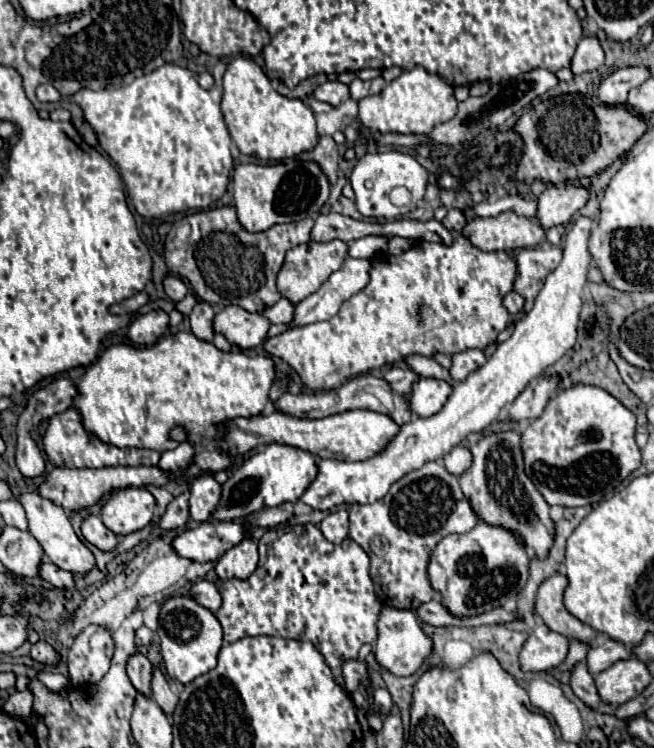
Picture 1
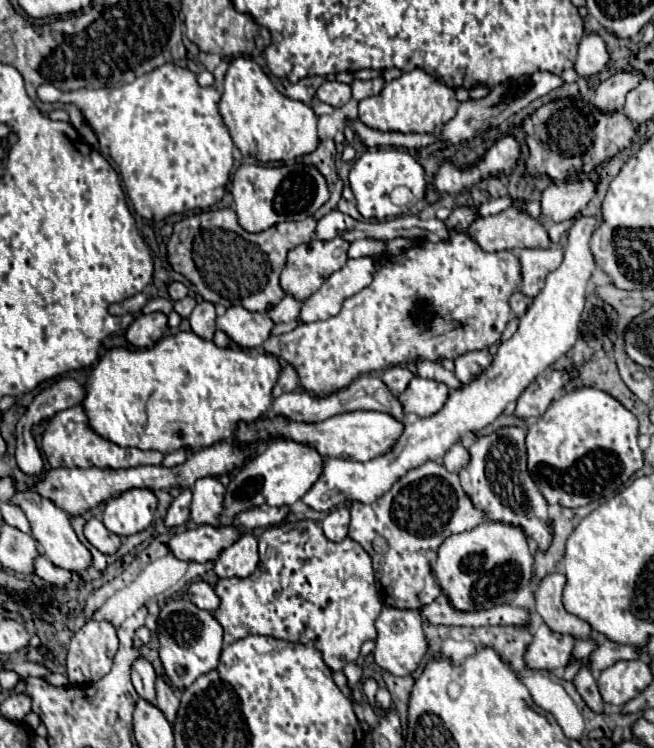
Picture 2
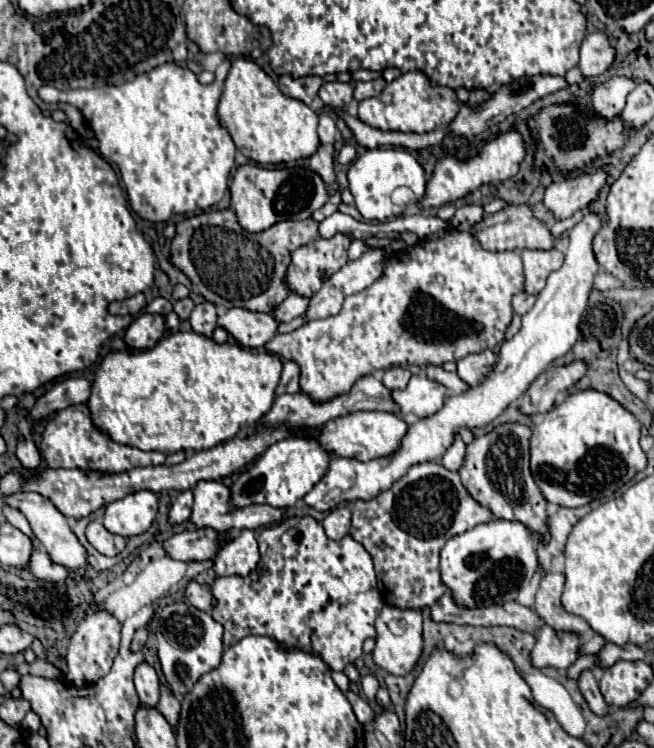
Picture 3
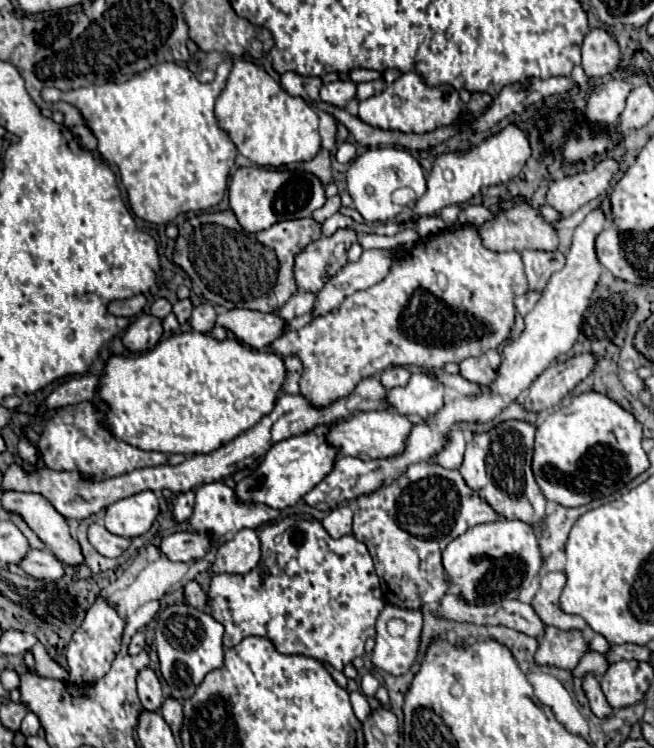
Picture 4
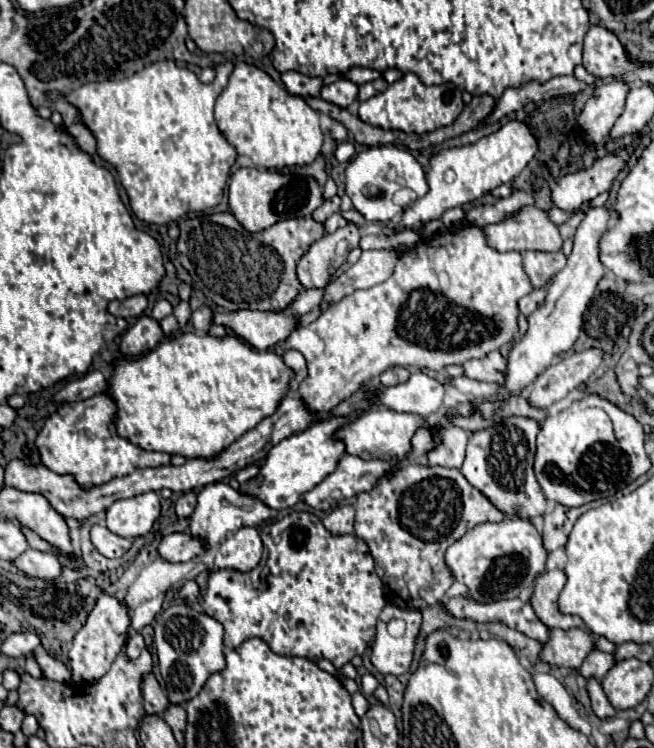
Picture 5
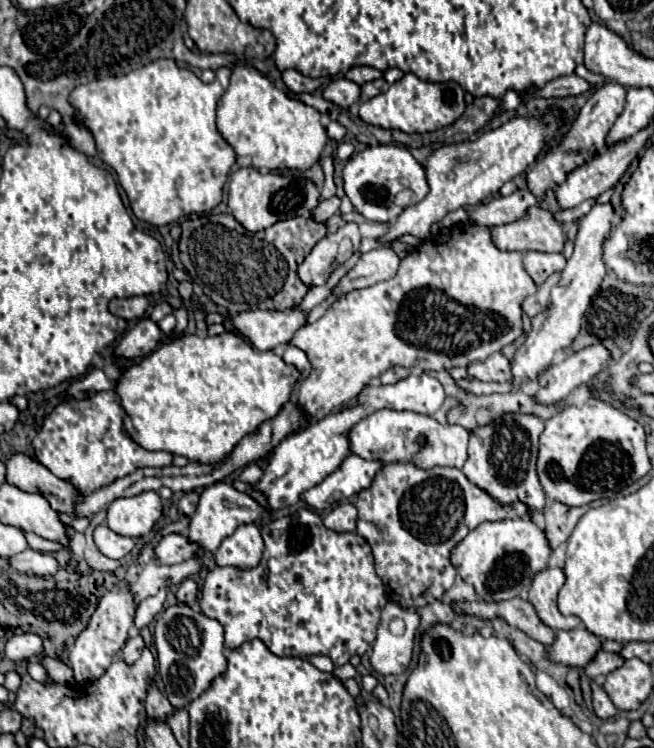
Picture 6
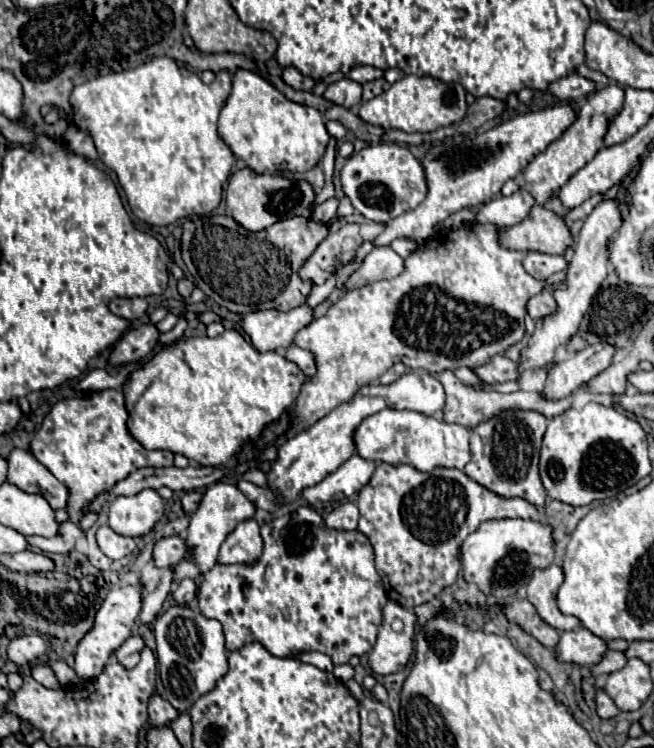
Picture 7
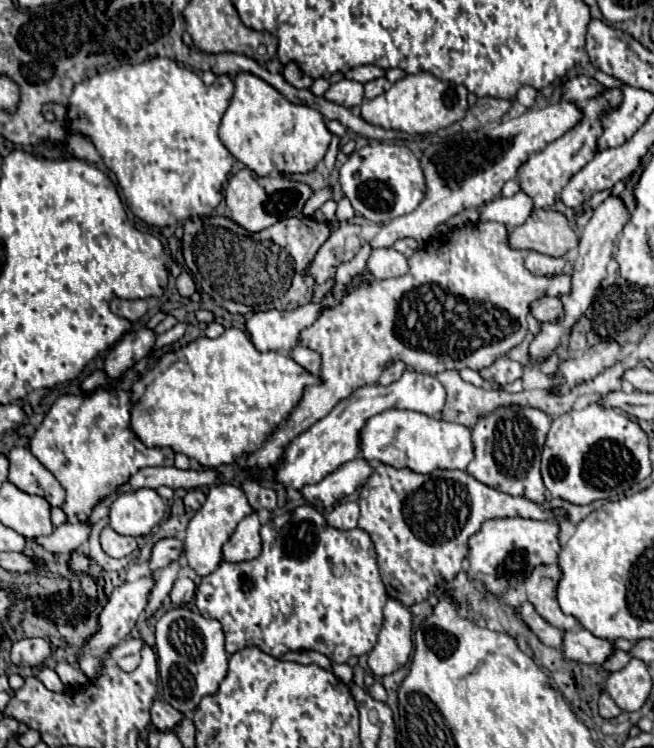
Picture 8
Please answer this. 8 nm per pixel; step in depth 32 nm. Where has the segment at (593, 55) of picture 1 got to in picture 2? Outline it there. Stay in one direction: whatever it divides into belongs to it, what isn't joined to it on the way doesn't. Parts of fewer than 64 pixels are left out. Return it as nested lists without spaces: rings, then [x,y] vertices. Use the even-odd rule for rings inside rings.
[[[586,34],[580,42],[578,62],[574,68],[580,76],[594,76],[608,66],[608,60],[610,60],[610,52],[608,52],[602,36],[600,34]]]

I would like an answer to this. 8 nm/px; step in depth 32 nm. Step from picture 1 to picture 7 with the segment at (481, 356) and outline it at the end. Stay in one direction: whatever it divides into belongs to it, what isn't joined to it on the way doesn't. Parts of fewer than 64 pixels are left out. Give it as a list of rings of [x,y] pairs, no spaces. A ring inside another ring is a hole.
[[[494,356],[486,366],[480,366],[474,370],[482,382],[508,382],[508,380],[516,380],[520,376],[518,372],[518,364],[512,362],[506,356]]]

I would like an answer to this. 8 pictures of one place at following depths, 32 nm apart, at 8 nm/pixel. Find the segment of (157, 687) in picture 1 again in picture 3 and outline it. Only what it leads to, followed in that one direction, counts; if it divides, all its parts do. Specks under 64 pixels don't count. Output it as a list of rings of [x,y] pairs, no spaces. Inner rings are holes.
[[[160,686],[162,696],[160,696],[160,704],[158,710],[162,712],[162,716],[168,720],[168,724],[176,730],[178,720],[180,720],[180,700],[176,696],[172,696],[164,686]]]

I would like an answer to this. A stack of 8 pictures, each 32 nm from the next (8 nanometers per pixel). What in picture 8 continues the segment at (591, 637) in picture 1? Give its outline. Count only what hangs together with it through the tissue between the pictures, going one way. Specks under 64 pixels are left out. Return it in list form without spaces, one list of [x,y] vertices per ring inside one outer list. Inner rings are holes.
[[[540,564],[524,580],[524,586],[528,590],[528,600],[534,604],[534,608],[542,618],[546,618],[550,624],[562,630],[572,630],[578,624],[578,620],[574,616],[566,616],[560,610],[560,604],[556,600],[558,580],[560,580],[558,564],[550,564],[550,566]]]

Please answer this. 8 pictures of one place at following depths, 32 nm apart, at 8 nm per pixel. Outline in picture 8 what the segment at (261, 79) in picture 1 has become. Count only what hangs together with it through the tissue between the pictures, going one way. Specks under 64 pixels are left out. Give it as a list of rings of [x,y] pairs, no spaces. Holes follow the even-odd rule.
[[[242,72],[234,78],[234,96],[220,124],[220,140],[258,176],[274,172],[306,174],[326,156],[332,132],[324,124],[324,116],[310,108],[288,102],[276,88],[254,74]]]

